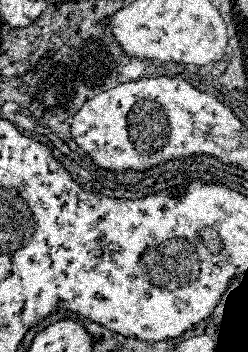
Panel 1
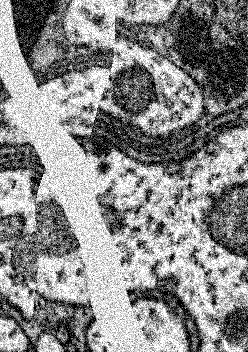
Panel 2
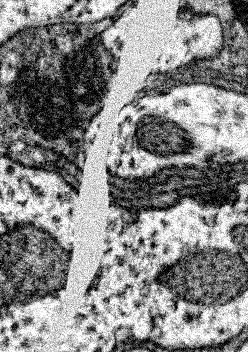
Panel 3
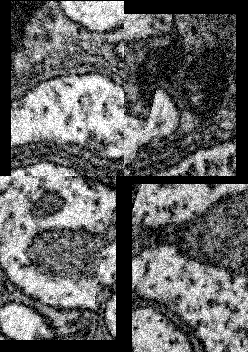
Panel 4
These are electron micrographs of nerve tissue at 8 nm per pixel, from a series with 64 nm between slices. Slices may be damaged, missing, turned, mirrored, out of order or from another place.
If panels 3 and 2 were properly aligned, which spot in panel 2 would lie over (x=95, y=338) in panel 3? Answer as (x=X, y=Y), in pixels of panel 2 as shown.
(x=201, y=288)

